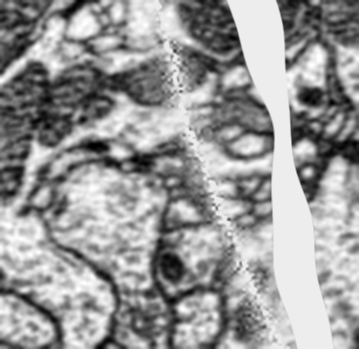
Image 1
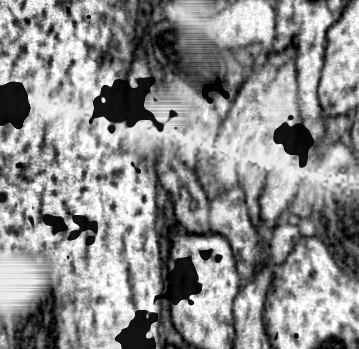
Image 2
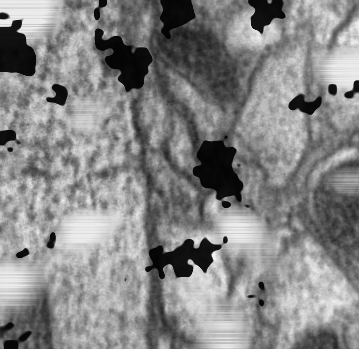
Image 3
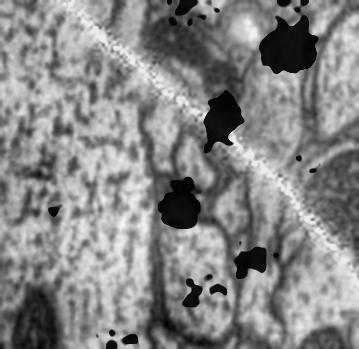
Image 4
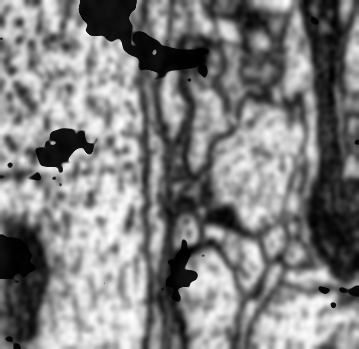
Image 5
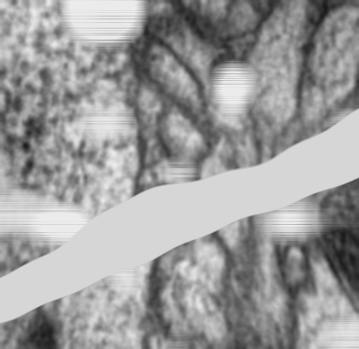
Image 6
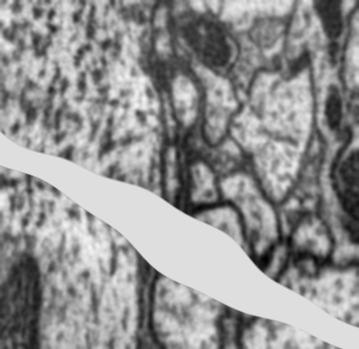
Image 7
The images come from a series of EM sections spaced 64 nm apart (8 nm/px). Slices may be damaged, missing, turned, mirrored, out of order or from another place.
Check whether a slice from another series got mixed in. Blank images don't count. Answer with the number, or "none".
1

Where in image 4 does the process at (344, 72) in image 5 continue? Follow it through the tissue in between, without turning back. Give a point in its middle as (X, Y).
(356, 48)

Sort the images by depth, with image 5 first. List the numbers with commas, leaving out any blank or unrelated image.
5, 7, 2, 3, 4, 6

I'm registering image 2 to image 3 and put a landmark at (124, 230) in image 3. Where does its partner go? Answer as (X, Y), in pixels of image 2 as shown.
(132, 232)

